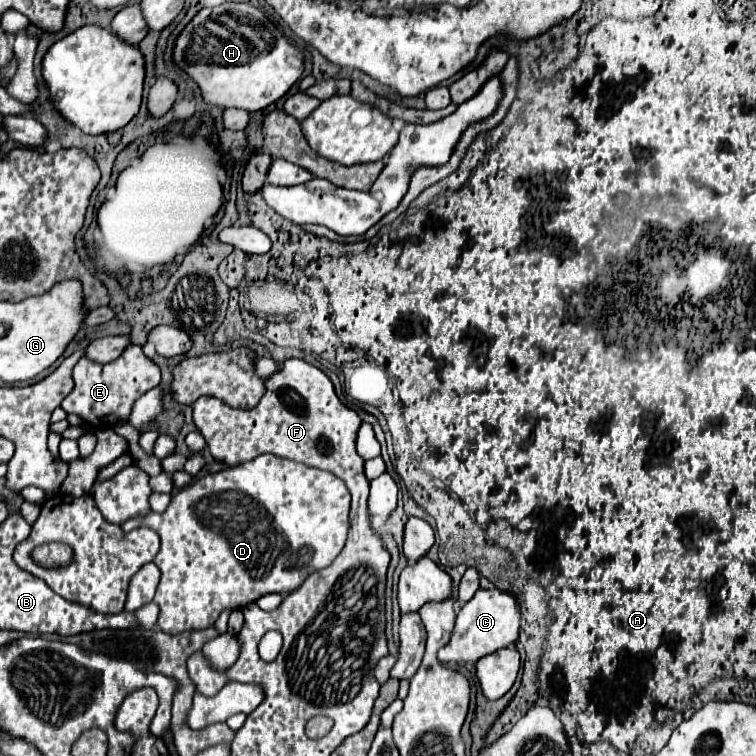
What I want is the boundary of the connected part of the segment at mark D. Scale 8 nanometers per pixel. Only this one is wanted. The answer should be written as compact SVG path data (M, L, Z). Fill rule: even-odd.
M262 454L246 464L208 474L176 492L164 512L146 514L144 522L126 522L158 530L162 546L154 564L162 572L154 602L160 606L158 628L168 634L214 626L224 608L244 608L264 594L288 594L312 572L326 568L344 548L348 534L350 492L330 472Z

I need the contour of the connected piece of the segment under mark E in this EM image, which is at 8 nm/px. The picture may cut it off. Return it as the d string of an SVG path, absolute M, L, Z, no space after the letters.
M130 344L118 356L118 360L114 360L110 364L96 364L96 362L90 362L88 358L82 358L76 364L72 376L74 376L74 390L62 400L60 406L66 412L78 414L84 422L88 422L94 428L106 428L106 426L112 428L118 420L126 420L130 416L132 404L142 394L146 394L148 390L158 386L160 368L144 356L140 346Z

